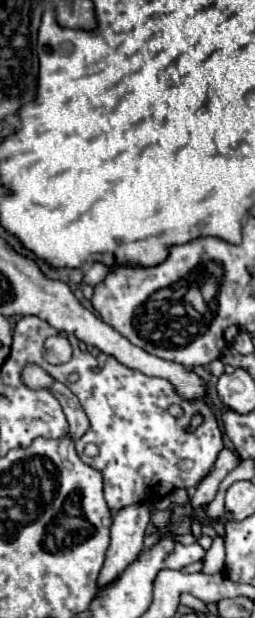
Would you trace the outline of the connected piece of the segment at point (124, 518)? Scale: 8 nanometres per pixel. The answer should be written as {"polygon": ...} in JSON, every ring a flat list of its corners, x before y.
{"polygon":[[132,504,116,512,110,528,110,546,106,550,106,562,102,574,98,574,98,590,110,586,134,558,142,552,142,540,150,520,150,508,146,504]]}

